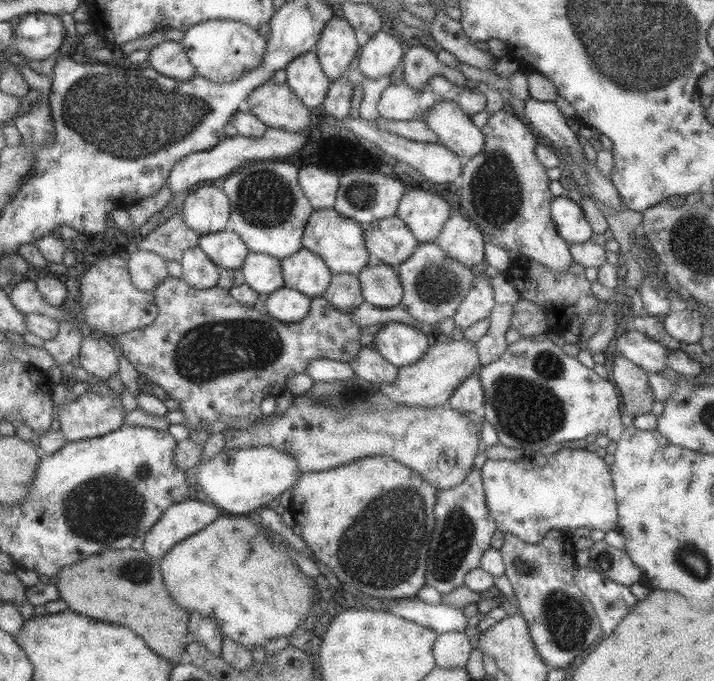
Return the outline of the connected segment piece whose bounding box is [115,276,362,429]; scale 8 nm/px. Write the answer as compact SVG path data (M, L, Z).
M168 276L160 282L153 290L154 304L157 307L157 314L155 318L142 329L127 331L115 336L117 344L119 344L120 353L119 356L126 358L135 368L139 374L144 374L146 378L149 378L151 382L160 386L168 398L173 399L179 403L180 411L183 414L183 422L187 428L196 429L199 424L207 424L209 426L212 422L217 420L223 422L229 429L231 428L248 428L256 418L261 416L259 412L259 404L265 397L275 397L281 390L283 390L283 384L285 384L288 376L297 373L303 373L307 363L310 360L317 358L328 358L329 360L338 360L347 362L349 359L354 359L355 353L359 350L359 338L361 338L361 328L356 325L353 320L351 313L345 314L337 308L333 308L329 304L328 300L322 296L310 297L310 308L307 315L299 322L281 322L275 320L272 316L267 315L263 312L257 312L253 307L246 307L245 305L239 304L228 293L228 289L218 287L217 285L207 288L205 290L197 290L191 288L183 279L180 277Z

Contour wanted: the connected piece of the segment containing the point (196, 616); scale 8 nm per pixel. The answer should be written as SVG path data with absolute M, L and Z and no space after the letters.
M189 612L186 642L197 642L211 652L215 658L219 658L222 636L212 618L204 617L198 612Z

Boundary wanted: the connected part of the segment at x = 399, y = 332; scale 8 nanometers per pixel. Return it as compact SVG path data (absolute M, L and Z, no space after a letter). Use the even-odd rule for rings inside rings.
M385 322L381 323L381 325L382 327L375 333L372 346L387 362L390 362L397 368L400 366L409 366L415 361L419 361L434 340L430 336L420 332L419 328L408 324Z

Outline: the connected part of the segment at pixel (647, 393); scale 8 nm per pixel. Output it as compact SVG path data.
M612 353L611 378L619 390L621 411L631 418L650 414L654 401L648 374L621 353Z

